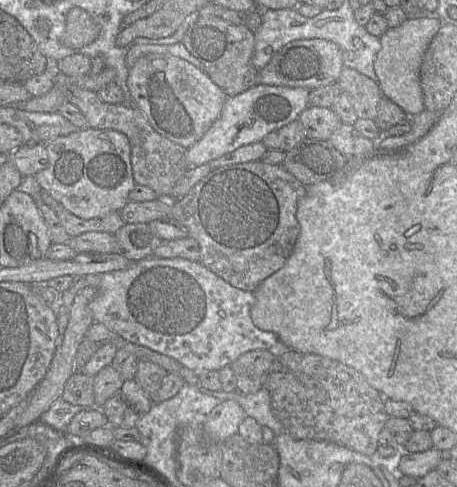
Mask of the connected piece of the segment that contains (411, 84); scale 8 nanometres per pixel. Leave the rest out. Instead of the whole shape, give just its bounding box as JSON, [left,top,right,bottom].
[374,16,441,116]

